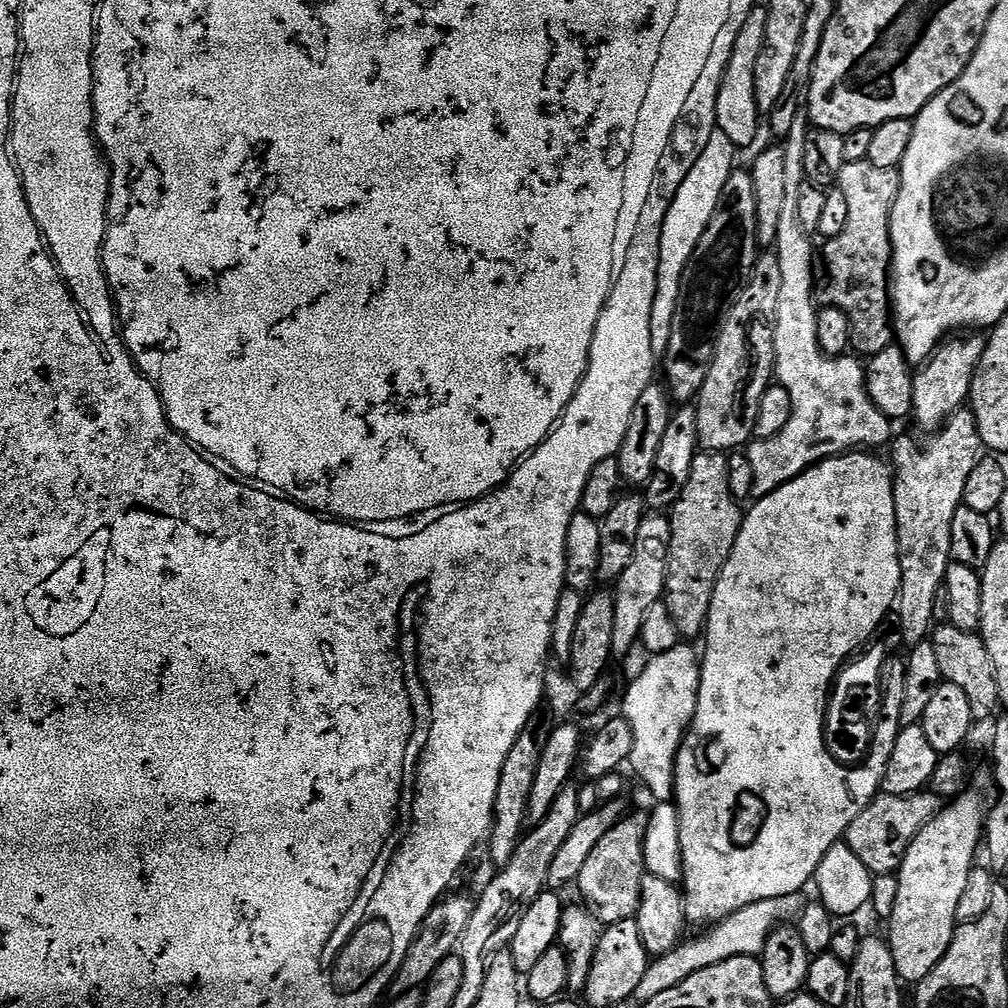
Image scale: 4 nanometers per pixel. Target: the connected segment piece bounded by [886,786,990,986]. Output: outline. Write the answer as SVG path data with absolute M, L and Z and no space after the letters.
M976 786L955 797L947 806L941 807L935 818L930 821L910 844L900 870L896 876L898 882L898 898L894 904L891 917L886 920L888 933L886 939L894 954L894 966L901 981L919 985L921 980L932 973L934 966L942 962L946 950L958 927L958 901L962 899L962 890L966 890L966 878L970 878L974 865L977 863L976 851L981 851L982 841L986 836L986 825L990 811L990 800L987 800Z

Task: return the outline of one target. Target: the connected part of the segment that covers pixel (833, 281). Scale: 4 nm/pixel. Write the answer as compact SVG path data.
M868 159L859 160L845 164L838 186L846 194L850 218L846 230L823 245L825 280L823 276L818 300L848 315L852 323L851 347L857 348L861 357L871 358L894 344L894 316L890 311L892 207L898 198L900 174L895 168L882 170Z

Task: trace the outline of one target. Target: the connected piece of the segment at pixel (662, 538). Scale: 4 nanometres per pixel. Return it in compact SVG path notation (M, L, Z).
M664 514L645 515L638 538L634 542L634 562L626 566L626 570L614 584L614 646L613 653L617 657L624 656L633 647L637 647L642 630L642 621L646 619L646 610L654 606L664 595L666 574L668 573L668 547L672 522Z

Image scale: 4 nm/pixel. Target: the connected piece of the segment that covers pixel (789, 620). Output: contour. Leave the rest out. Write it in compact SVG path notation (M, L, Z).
M853 450L845 452L839 456L831 456L828 460L821 460L819 464L813 464L812 467L804 469L801 476L795 476L790 482L786 482L778 490L774 490L769 496L761 496L755 501L756 505L752 509L743 513L740 521L740 533L734 542L734 550L730 550L730 558L726 566L722 566L722 574L714 586L714 598L710 602L710 614L708 615L708 626L706 629L706 639L703 641L704 652L702 650L702 663L700 665L700 689L697 692L697 710L693 716L691 727L687 731L683 744L676 755L675 764L675 793L674 803L680 812L680 853L682 854L682 891L684 893L684 914L689 925L704 924L700 926L711 926L717 924L719 920L726 919L727 916L734 915L738 910L750 906L754 902L762 902L766 898L782 898L783 896L794 896L803 893L804 887L810 884L815 872L818 870L822 858L826 857L826 852L835 844L841 843L845 839L850 822L866 810L866 806L876 799L881 791L884 782L884 771L888 764L868 764L868 772L858 772L858 776L848 776L843 770L836 769L836 764L824 756L823 750L820 749L820 711L824 709L824 688L828 688L828 676L832 676L832 668L840 664L840 656L844 652L850 652L852 644L856 640L864 640L881 627L884 615L888 611L893 611L900 595L900 579L902 578L902 566L900 565L900 551L898 550L898 534L896 533L896 511L894 510L894 472L887 463L884 464L879 460L879 455L873 454L868 450Z

